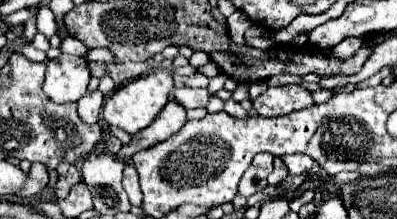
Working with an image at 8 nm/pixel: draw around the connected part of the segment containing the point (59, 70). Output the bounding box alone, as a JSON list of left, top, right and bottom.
[43,54,89,104]

